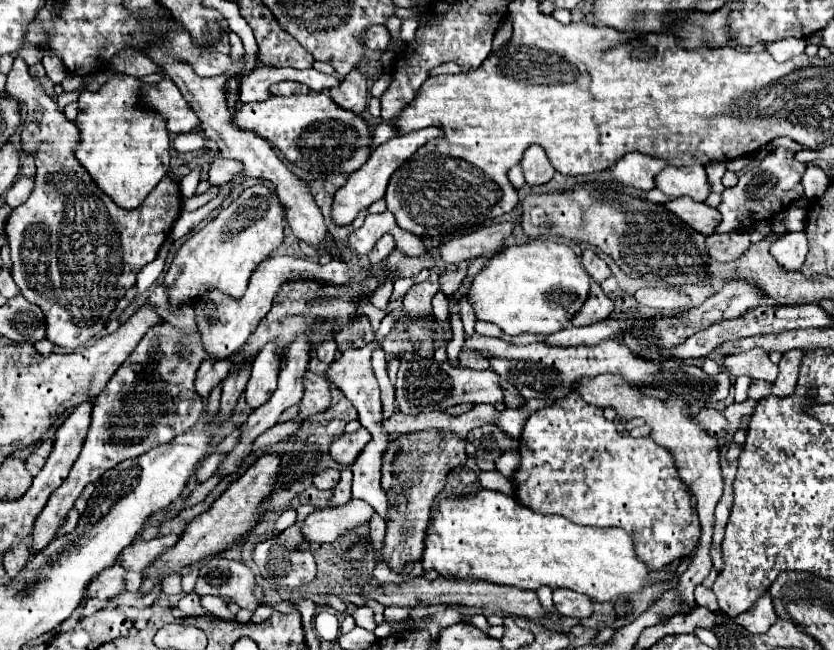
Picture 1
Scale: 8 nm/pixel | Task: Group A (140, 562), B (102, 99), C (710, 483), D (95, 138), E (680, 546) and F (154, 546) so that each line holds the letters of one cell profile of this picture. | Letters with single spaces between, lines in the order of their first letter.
A F
B D
C
E

